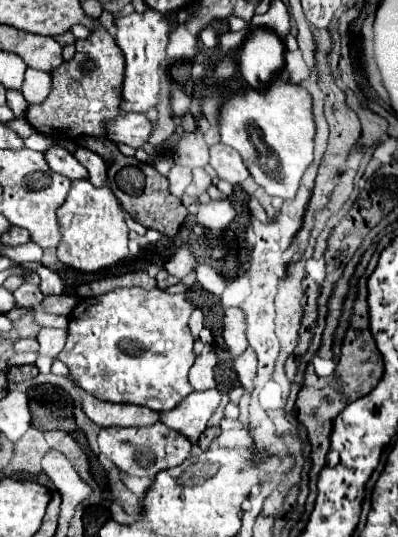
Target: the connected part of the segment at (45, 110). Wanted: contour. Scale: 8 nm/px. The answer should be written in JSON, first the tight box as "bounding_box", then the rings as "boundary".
{"bounding_box":[25,26,125,140],"boundary":[[[101,26],[93,30],[85,40],[75,40],[77,52],[73,60],[63,62],[51,74],[51,92],[41,104],[29,104],[25,118],[41,134],[61,132],[67,140],[77,140],[85,136],[103,136],[103,124],[111,116],[119,114],[121,84],[125,60],[121,48],[115,44],[113,36]]]}

